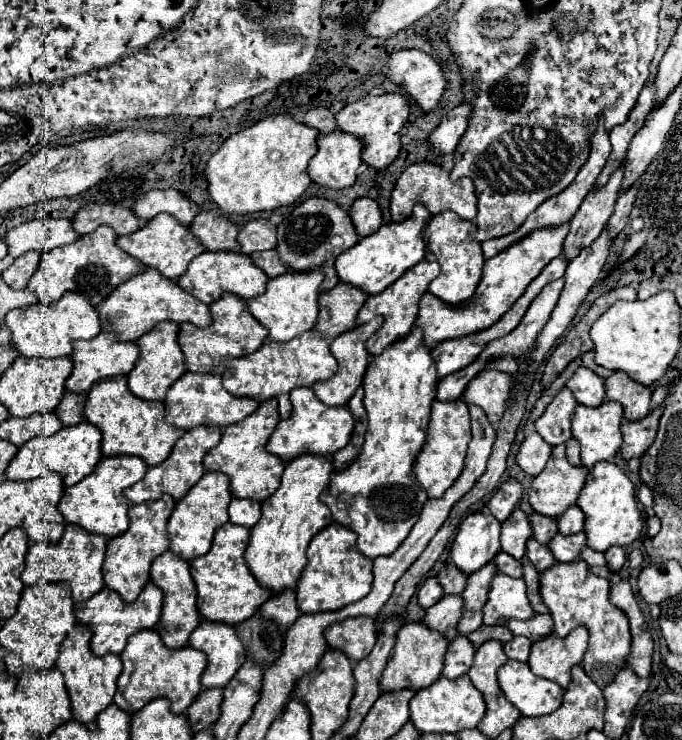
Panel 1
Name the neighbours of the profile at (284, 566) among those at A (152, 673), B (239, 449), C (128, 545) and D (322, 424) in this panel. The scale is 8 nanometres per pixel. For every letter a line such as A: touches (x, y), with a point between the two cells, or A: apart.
A: apart
B: touches (277, 486)
C: apart
D: touches (308, 454)

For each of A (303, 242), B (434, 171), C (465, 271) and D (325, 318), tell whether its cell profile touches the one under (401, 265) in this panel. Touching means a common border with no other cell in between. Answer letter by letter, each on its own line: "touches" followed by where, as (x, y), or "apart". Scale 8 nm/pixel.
A: touches (338, 255)
B: touches (412, 211)
C: touches (423, 237)
D: touches (355, 286)

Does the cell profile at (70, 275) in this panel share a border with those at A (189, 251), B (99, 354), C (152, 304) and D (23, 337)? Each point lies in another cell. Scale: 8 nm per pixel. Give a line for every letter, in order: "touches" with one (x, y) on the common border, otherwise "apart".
A: touches (129, 253)
B: apart
C: touches (120, 284)
D: touches (67, 292)

